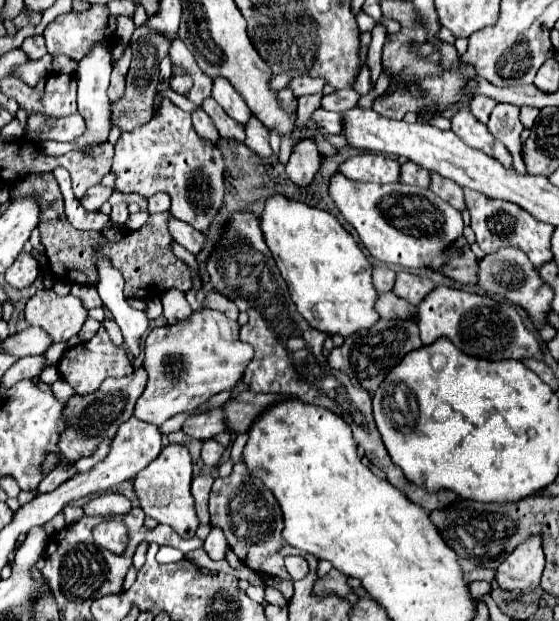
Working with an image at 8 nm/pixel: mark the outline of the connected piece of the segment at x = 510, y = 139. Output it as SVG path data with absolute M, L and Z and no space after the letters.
M508 103L496 105L492 115L490 115L488 129L512 153L514 169L519 174L525 175L527 174L526 166L520 159L520 133L524 127L522 127L518 115L520 115L520 107L516 107L516 105L508 105Z

